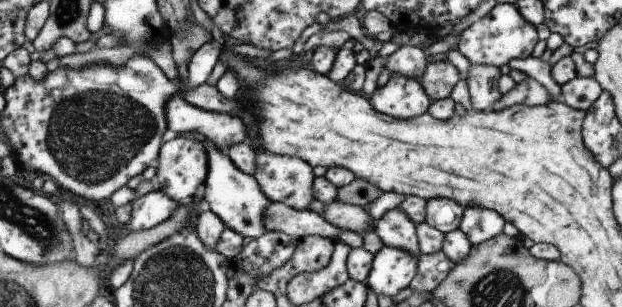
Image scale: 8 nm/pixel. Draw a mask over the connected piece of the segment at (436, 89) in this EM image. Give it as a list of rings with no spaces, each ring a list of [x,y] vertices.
[[[449,60],[429,63],[423,73],[421,85],[431,101],[449,98],[459,81],[459,71]]]

